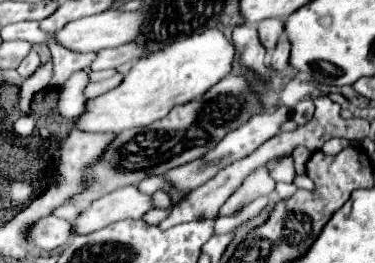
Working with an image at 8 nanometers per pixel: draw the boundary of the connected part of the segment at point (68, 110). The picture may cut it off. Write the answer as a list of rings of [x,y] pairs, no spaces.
[[[79,71],[67,79],[67,83],[61,89],[59,97],[59,111],[63,117],[79,117],[85,111],[85,87],[89,85],[89,75],[85,71]]]

